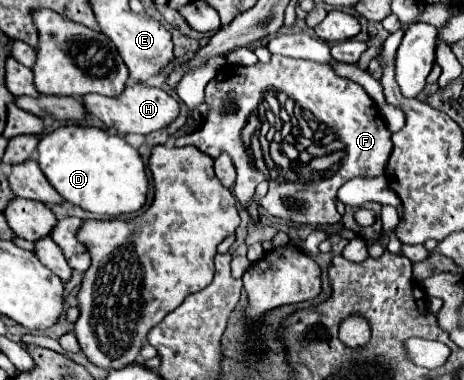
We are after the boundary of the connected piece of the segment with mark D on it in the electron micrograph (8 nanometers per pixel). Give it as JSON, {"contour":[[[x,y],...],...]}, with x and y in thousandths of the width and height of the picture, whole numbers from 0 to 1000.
{"contour":[[[155,326],[134,332],[86,363],[82,432],[103,479],[142,532],[164,537],[198,563],[254,574],[263,563],[297,558],[315,537],[319,463],[302,400],[263,358],[250,358],[233,342]]]}

